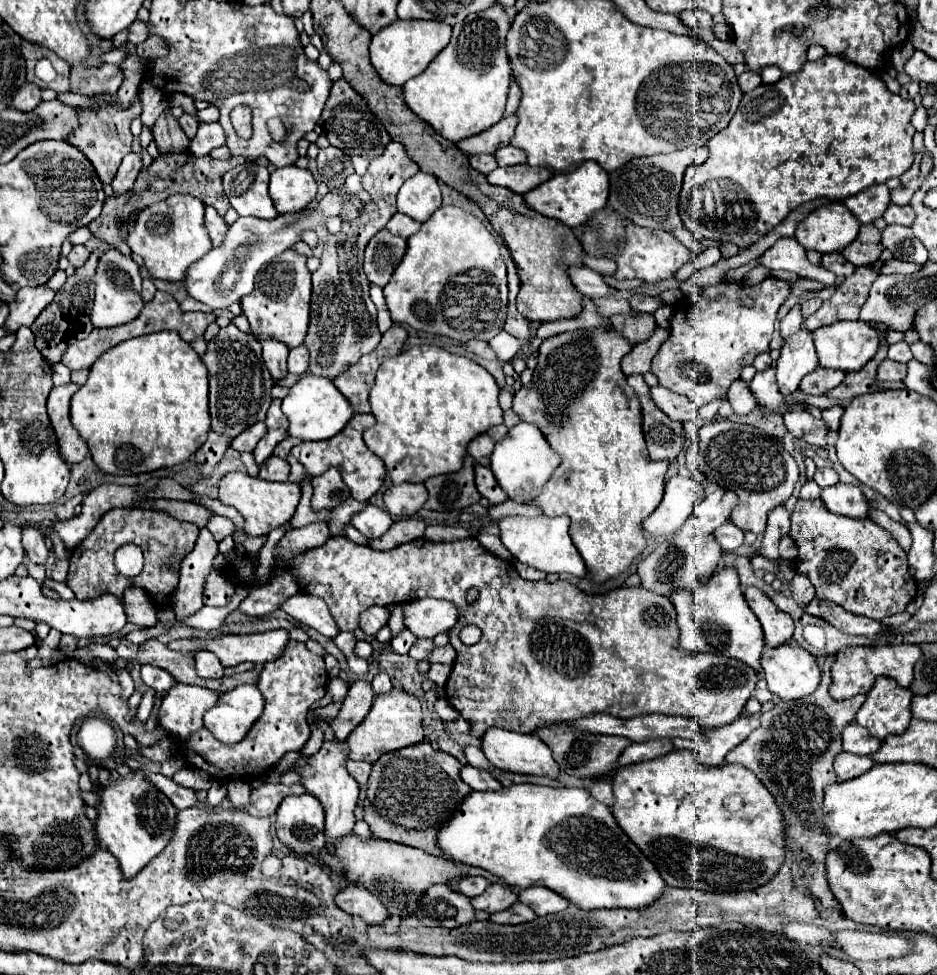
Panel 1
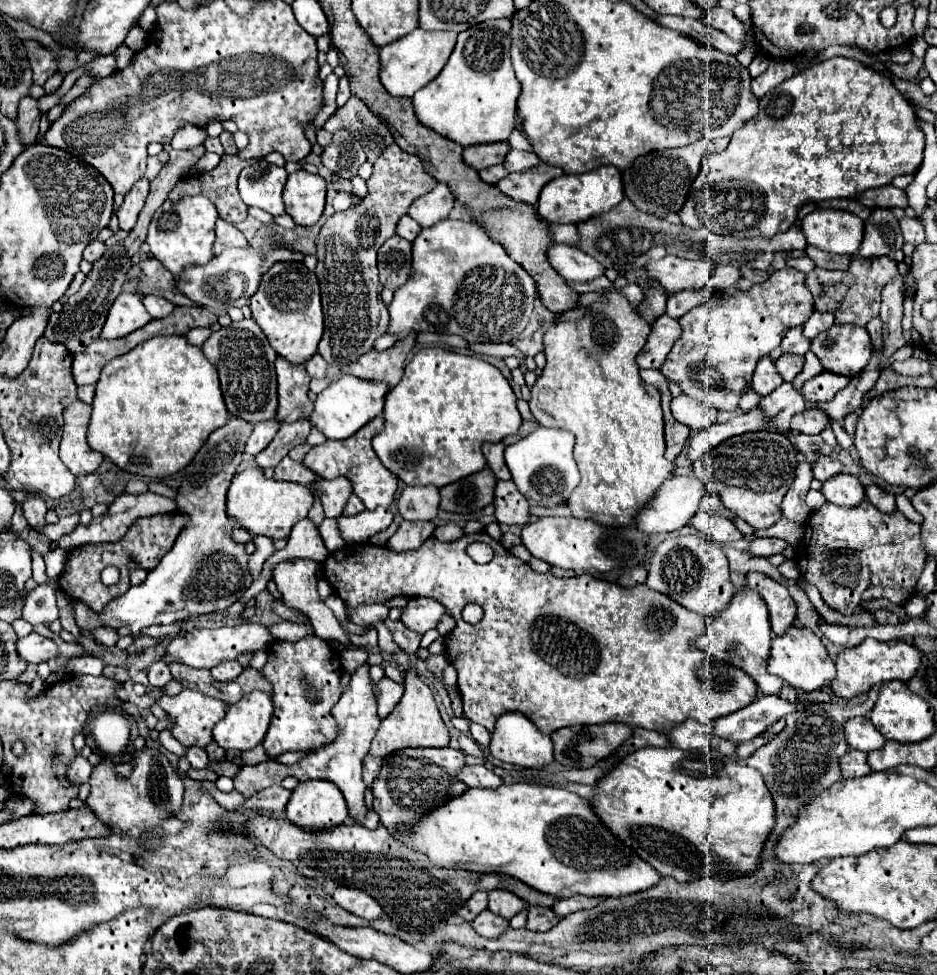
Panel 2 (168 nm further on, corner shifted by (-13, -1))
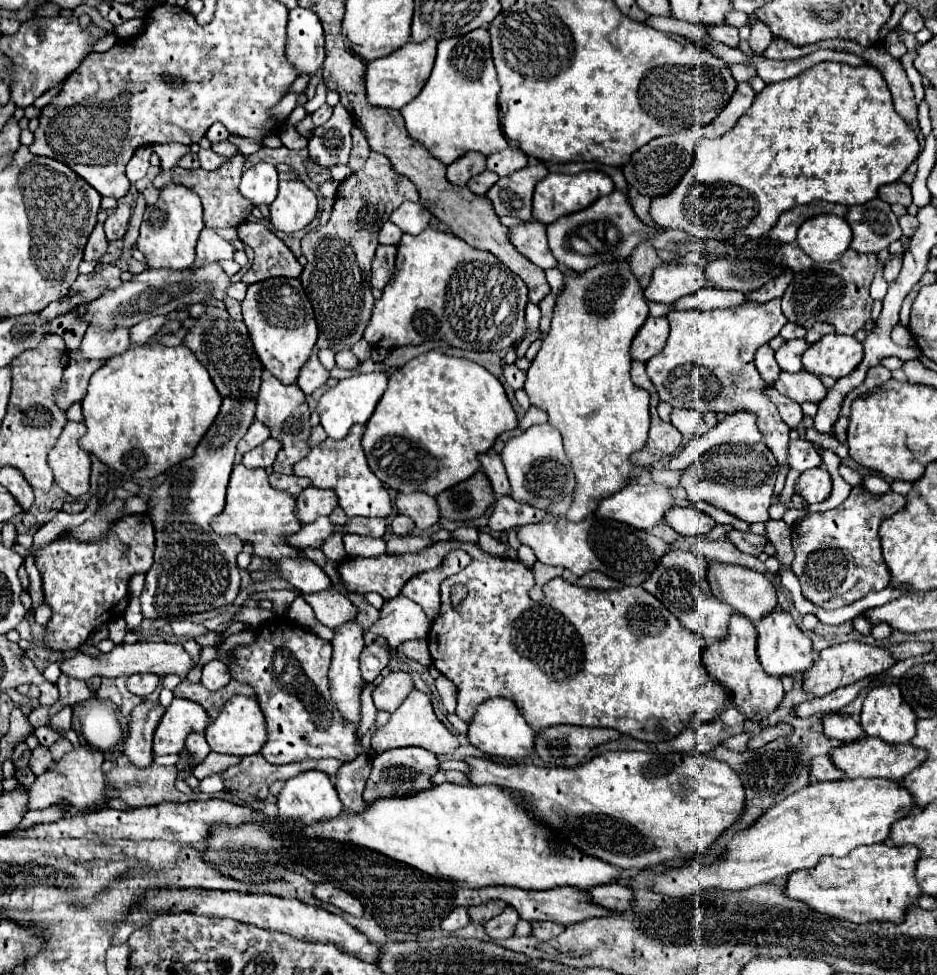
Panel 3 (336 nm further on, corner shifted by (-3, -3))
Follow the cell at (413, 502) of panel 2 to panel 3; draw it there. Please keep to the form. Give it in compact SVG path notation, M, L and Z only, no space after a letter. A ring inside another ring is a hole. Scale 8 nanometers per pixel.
M413 492L413 494L397 494L395 500L399 514L405 514L413 518L415 526L421 530L431 528L433 524L439 522L439 506L433 496L427 496L423 492Z

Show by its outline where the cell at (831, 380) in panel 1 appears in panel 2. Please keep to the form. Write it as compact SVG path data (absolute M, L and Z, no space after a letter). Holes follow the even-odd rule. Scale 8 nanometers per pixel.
M821 372L815 378L807 380L803 386L803 396L807 402L825 402L831 400L841 388L849 384L851 378L847 376L833 376L833 372Z

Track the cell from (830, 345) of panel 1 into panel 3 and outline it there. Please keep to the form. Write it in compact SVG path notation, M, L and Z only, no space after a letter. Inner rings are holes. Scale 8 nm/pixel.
M827 334L803 354L803 368L815 376L849 376L863 360L863 344L853 336Z

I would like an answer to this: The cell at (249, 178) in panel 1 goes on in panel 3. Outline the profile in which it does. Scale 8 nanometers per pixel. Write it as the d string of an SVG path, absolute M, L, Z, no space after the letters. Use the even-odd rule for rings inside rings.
M253 164L249 170L243 172L241 176L241 194L259 204L271 204L273 198L277 196L277 170L273 164Z

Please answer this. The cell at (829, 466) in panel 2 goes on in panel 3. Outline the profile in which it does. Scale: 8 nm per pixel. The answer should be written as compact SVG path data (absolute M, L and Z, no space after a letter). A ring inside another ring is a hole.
M797 438L797 440L789 440L787 462L793 470L805 472L805 470L821 466L821 454L819 454L819 450L815 448L813 442Z

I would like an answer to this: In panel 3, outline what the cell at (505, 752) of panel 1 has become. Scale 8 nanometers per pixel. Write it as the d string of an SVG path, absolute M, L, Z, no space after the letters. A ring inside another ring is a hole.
M489 698L487 702L481 702L475 710L475 718L469 722L467 730L469 742L479 748L481 752L505 760L519 760L525 758L527 754L533 752L533 742L535 742L535 732L527 726L525 718L519 714L515 702L507 698Z

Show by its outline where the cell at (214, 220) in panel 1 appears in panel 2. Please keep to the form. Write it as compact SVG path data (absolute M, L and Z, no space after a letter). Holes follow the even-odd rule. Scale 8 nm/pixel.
M219 218L215 230L217 230L217 238L215 238L215 244L213 244L215 254L221 254L225 248L231 248L231 246L247 246L247 240L241 234L241 230L237 230L227 220Z

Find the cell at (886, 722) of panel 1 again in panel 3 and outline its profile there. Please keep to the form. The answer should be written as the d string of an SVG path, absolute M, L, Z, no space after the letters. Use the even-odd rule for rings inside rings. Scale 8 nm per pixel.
M885 684L869 690L861 712L867 736L879 736L889 744L907 744L915 736L915 722L915 712L903 702L899 686Z

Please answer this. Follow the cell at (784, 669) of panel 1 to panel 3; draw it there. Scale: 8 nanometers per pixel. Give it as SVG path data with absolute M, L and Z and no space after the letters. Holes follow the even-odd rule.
M775 608L773 614L767 614L767 618L763 618L763 622L755 624L755 628L757 628L757 654L761 660L761 666L767 670L767 674L775 674L775 676L783 676L783 674L795 676L797 674L799 676L813 662L811 638L797 628L797 624L793 622L789 612Z

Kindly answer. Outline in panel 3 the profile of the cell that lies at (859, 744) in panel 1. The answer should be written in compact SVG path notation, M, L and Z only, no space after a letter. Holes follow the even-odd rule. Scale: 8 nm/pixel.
M827 712L823 716L823 734L839 742L855 742L865 736L859 722L855 722L851 716L843 712Z

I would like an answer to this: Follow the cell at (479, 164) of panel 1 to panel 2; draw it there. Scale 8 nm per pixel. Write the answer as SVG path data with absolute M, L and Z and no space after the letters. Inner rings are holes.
M497 164L497 166L491 166L491 168L483 168L481 172L479 172L479 176L481 176L481 180L483 182L487 182L487 184L497 184L501 178L505 178L509 172L505 170L505 166L503 164Z

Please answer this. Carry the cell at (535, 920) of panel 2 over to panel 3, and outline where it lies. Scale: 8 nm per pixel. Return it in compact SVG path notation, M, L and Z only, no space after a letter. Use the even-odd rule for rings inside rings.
M535 922L533 924L533 936L539 940L551 940L563 932L561 924L555 922Z

